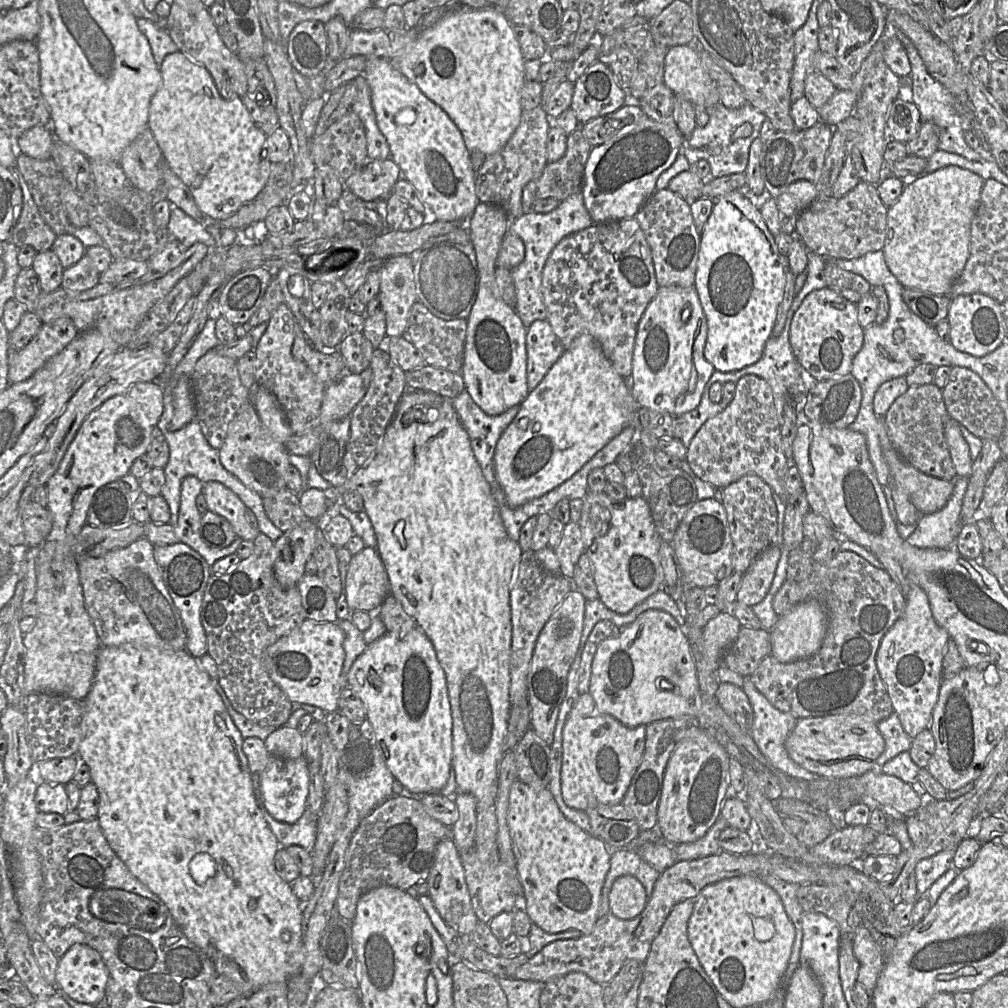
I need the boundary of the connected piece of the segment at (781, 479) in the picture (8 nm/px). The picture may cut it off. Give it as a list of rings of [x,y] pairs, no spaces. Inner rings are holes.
[[[753,374],[742,376],[736,383],[734,397],[728,406],[708,419],[694,435],[687,448],[685,459],[695,475],[715,489],[724,489],[747,474],[755,474],[764,480],[786,505],[790,495],[786,490],[785,481],[791,461],[783,451],[781,424],[769,384]]]

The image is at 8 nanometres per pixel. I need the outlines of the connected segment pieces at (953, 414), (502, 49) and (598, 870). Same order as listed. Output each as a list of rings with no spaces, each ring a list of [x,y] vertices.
[[[951,367],[950,376],[942,389],[949,417],[964,425],[979,439],[999,440],[1005,429],[1005,415],[997,399],[981,377],[965,367]]]
[[[459,6],[452,9],[425,30],[415,42],[407,45],[401,55],[389,61],[449,115],[461,131],[469,151],[480,151],[485,156],[496,153],[507,143],[520,123],[523,112],[521,92],[526,82],[526,60],[513,32],[512,23],[494,8]]]
[[[518,779],[510,788],[507,824],[530,920],[548,933],[576,929],[589,934],[598,919],[611,849],[567,819],[548,788],[534,788]]]

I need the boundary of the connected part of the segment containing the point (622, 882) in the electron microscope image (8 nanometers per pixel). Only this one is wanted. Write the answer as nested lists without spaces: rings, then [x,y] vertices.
[[[621,875],[609,892],[609,912],[620,919],[633,919],[647,903],[647,895],[641,882],[631,875]]]

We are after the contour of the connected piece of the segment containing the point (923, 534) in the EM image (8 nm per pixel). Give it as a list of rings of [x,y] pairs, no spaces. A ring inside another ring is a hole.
[[[957,476],[953,484],[953,492],[941,510],[921,515],[916,530],[906,539],[909,544],[919,548],[956,549],[956,540],[963,526],[960,514],[967,490],[968,477]]]

